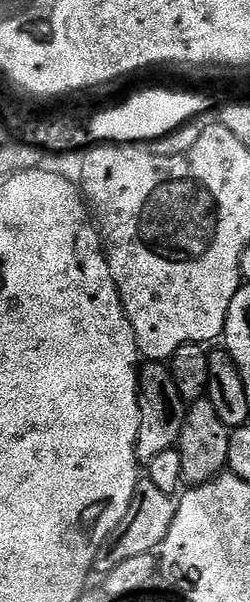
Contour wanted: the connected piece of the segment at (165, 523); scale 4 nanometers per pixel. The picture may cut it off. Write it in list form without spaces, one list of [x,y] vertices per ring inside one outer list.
[[[149,479],[139,480],[136,491],[132,495],[132,503],[128,503],[128,511],[124,511],[124,519],[116,523],[116,531],[112,531],[112,535],[108,535],[100,551],[96,551],[94,573],[98,575],[111,573],[127,559],[161,550],[177,510],[174,497],[164,495],[164,491],[159,491],[156,483],[152,483]]]

